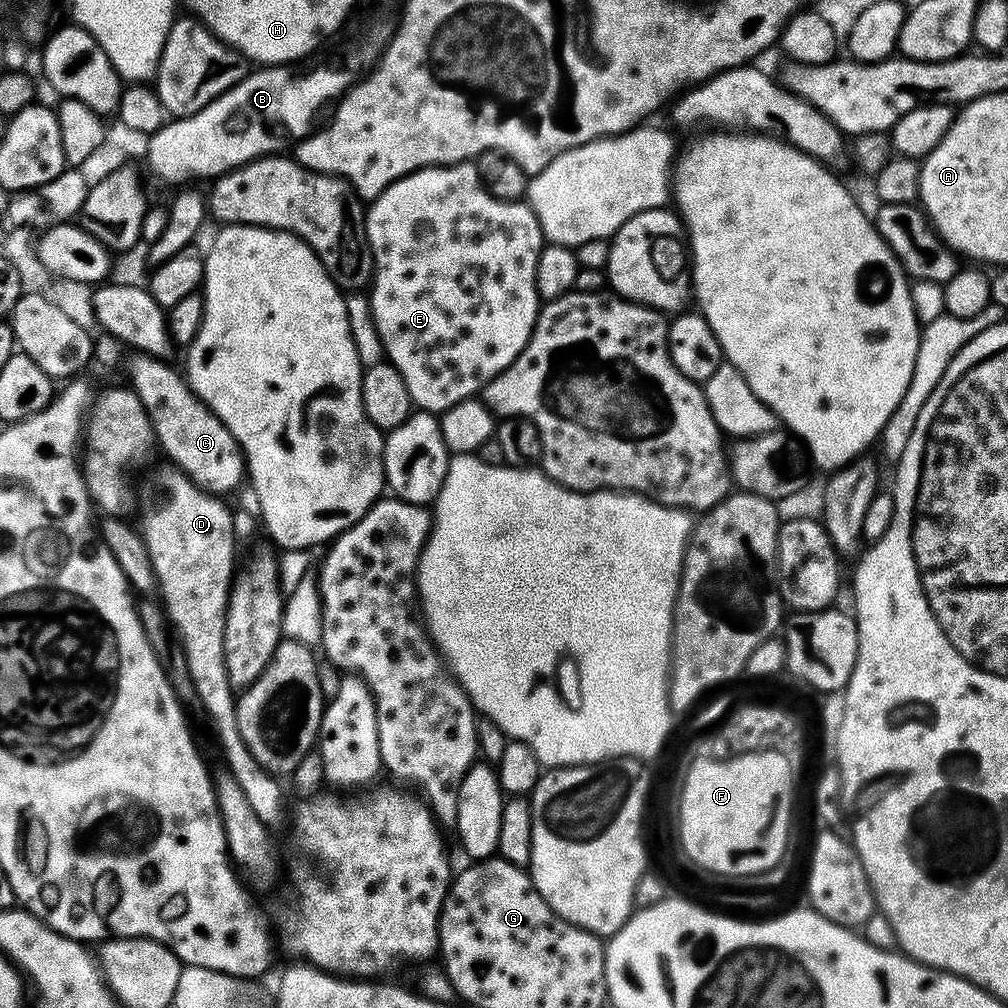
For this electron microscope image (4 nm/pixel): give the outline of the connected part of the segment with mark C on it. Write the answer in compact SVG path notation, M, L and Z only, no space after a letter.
M132 354L127 383L148 411L155 443L164 447L165 454L172 459L169 461L205 492L225 494L244 480L243 453L225 424L192 393L185 377L164 363L168 362L155 356Z

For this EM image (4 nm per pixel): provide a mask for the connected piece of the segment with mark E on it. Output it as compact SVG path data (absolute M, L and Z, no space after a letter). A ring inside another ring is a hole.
M475 163L419 168L418 171L393 182L384 193L367 205L364 229L372 251L372 321L382 338L387 363L393 364L402 374L406 390L410 390L413 405L425 412L443 414L450 406L475 397L485 384L489 384L498 373L506 370L506 366L510 366L510 362L514 362L514 358L518 358L534 330L536 317L540 315L542 301L536 289L536 267L538 254L546 241L531 207L524 202L494 198L480 181Z

